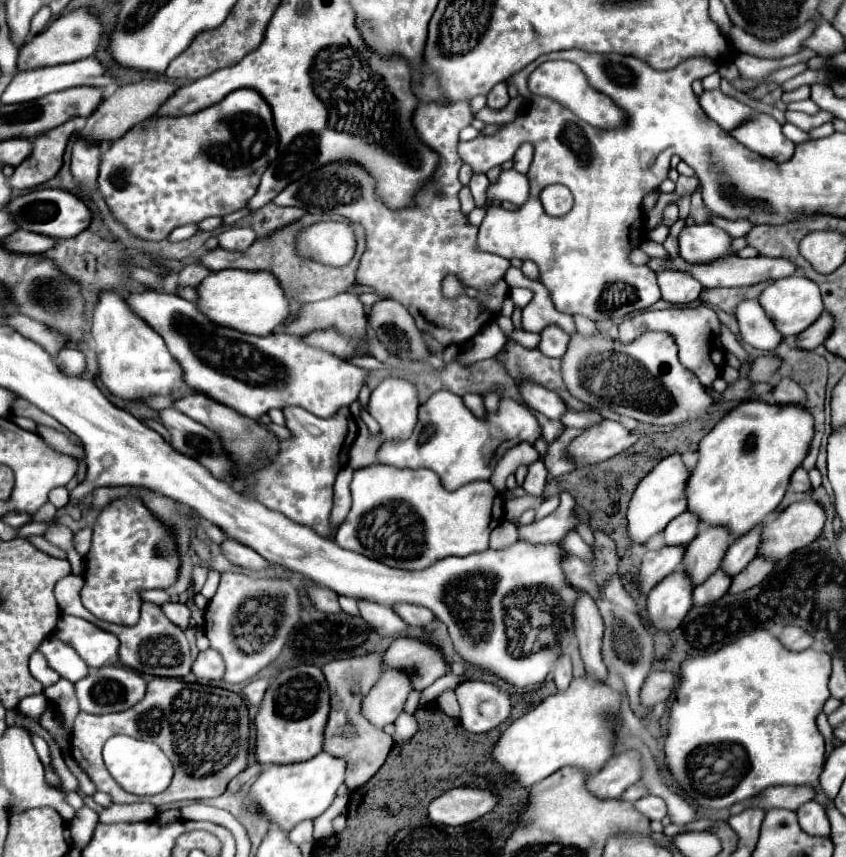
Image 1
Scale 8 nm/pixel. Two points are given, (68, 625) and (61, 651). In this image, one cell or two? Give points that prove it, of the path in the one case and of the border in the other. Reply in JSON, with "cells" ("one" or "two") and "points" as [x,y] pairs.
{"cells":"two","points":[[54,635],[57,635],[63,642],[68,642],[75,648],[77,654],[87,663],[87,666],[90,666],[91,670]]}

